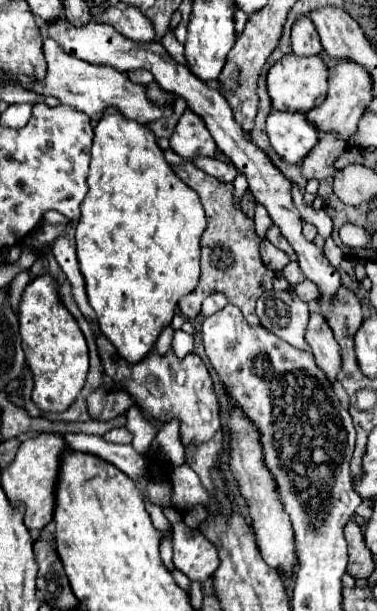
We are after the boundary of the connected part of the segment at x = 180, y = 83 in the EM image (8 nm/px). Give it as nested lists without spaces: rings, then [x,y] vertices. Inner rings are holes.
[[[64,18],[60,22],[48,24],[48,32],[50,32],[50,38],[54,38],[68,54],[76,54],[78,58],[88,60],[88,62],[108,64],[108,66],[112,66],[112,68],[116,68],[120,72],[136,70],[136,68],[150,70],[152,76],[156,78],[156,82],[164,90],[174,92],[176,96],[184,98],[186,106],[194,114],[200,114],[200,118],[208,126],[212,138],[216,140],[218,148],[226,156],[230,156],[232,162],[234,162],[234,166],[246,176],[248,188],[250,188],[252,196],[256,198],[258,204],[262,204],[268,210],[272,222],[280,228],[282,236],[290,242],[290,246],[294,248],[294,252],[298,256],[300,270],[304,272],[304,276],[308,280],[312,280],[320,288],[322,300],[330,302],[334,298],[334,294],[340,288],[340,274],[336,272],[336,268],[330,266],[330,262],[326,260],[326,256],[322,254],[322,250],[316,248],[314,242],[310,242],[310,240],[304,238],[304,234],[302,234],[302,218],[300,218],[300,212],[296,210],[296,206],[292,202],[292,194],[290,194],[292,184],[280,174],[280,170],[268,160],[268,156],[244,136],[242,128],[234,120],[234,114],[232,114],[228,102],[224,100],[224,96],[218,90],[214,90],[214,88],[206,86],[204,82],[200,82],[184,64],[176,62],[158,40],[156,42],[132,42],[132,40],[124,38],[122,34],[118,34],[108,24],[86,24],[86,26],[76,28],[76,26],[70,26],[68,20],[64,20]]]

